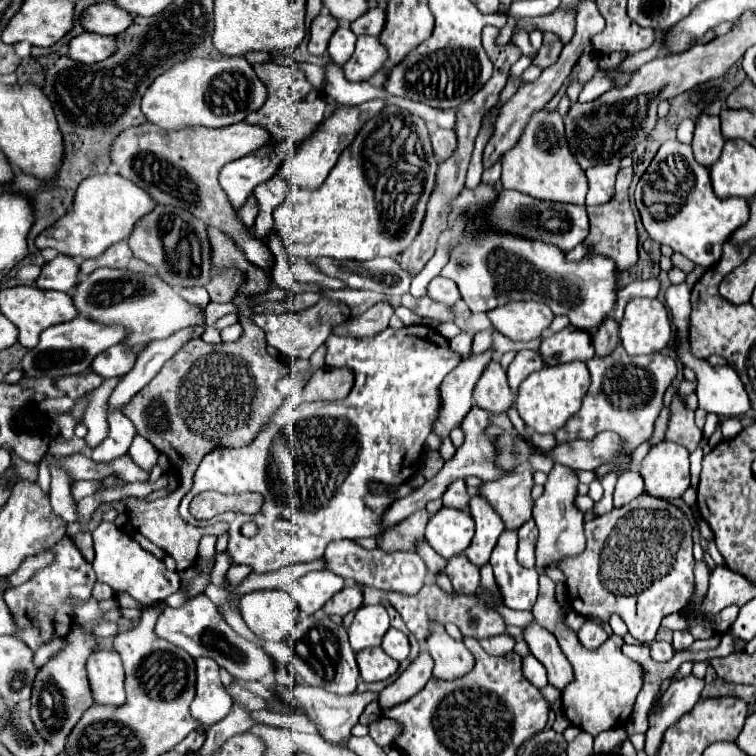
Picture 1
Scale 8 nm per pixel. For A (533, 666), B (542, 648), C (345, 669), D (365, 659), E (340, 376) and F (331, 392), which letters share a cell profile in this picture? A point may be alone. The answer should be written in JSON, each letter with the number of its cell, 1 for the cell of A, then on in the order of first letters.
{"A":1,"B":2,"C":3,"D":4,"E":5,"F":5}

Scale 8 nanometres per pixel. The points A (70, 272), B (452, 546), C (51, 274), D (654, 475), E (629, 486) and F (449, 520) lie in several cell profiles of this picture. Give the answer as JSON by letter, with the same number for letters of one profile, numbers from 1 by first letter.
{"A":1,"B":2,"C":1,"D":3,"E":4,"F":2}

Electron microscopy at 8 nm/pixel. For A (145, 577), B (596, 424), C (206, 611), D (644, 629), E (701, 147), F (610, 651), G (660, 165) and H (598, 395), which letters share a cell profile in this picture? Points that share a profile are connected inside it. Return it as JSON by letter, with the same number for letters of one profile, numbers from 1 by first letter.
{"A":1,"B":2,"C":3,"D":4,"E":5,"F":6,"G":7,"H":2}

